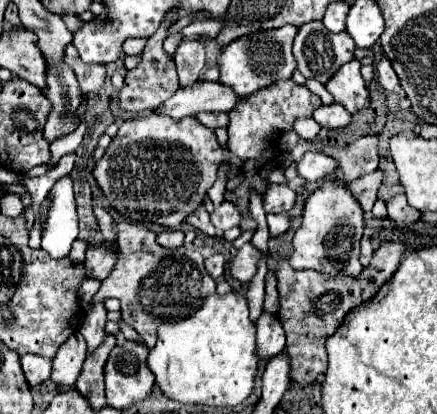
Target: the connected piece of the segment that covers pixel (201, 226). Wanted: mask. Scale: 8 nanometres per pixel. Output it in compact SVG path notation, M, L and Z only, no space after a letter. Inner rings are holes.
M201 206L201 208L197 208L193 214L189 214L185 222L191 224L191 226L195 226L197 230L209 234L209 236L215 236L215 234L217 234L217 230L213 228L213 224L211 224L211 220L209 220L209 212L205 210L205 206Z

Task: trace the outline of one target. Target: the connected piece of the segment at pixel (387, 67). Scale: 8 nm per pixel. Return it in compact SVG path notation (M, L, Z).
M383 56L383 58L379 60L379 64L377 64L377 80L379 80L379 84L381 84L387 92L393 92L393 90L399 88L399 78L397 78L393 66L389 64L389 58L387 58L387 56Z

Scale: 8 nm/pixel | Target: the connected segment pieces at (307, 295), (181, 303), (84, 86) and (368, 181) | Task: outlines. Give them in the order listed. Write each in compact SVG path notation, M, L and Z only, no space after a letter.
M381 242L369 266L365 266L361 274L353 280L325 280L321 272L313 272L313 270L295 272L285 260L277 264L277 286L279 286L279 300L281 300L281 308L277 316L287 334L287 352L291 356L293 380L297 380L299 384L309 384L321 372L327 370L325 340L337 330L337 326L343 322L345 314L351 308L371 300L373 292L377 292L397 272L405 250L407 248L403 242Z
M125 220L117 224L117 246L121 252L119 262L103 280L99 292L91 300L91 306L109 296L117 298L121 302L123 320L141 334L149 348L157 342L159 324L191 316L203 300L215 292L215 280L209 272L205 272L205 260L197 250L177 248L175 252L169 252L157 244L155 232Z
M67 44L67 48L65 48L65 64L69 64L69 68L73 68L83 94L97 92L103 86L105 76L107 76L105 66L103 64L85 64L79 58L79 52L73 44Z
M377 168L375 172L365 174L365 176L353 180L353 182L349 184L349 190L351 190L353 196L359 200L359 204L361 204L361 208L363 208L365 214L371 212L383 180L385 180L385 172L383 172L381 168Z

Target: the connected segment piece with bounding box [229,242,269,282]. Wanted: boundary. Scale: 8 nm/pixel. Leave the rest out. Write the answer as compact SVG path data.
M251 242L245 244L243 248L239 248L237 256L229 262L231 274L233 274L239 282L249 282L249 280L253 280L253 276L255 276L255 272L257 272L257 262L259 262L261 258L269 258L269 252L257 250Z

